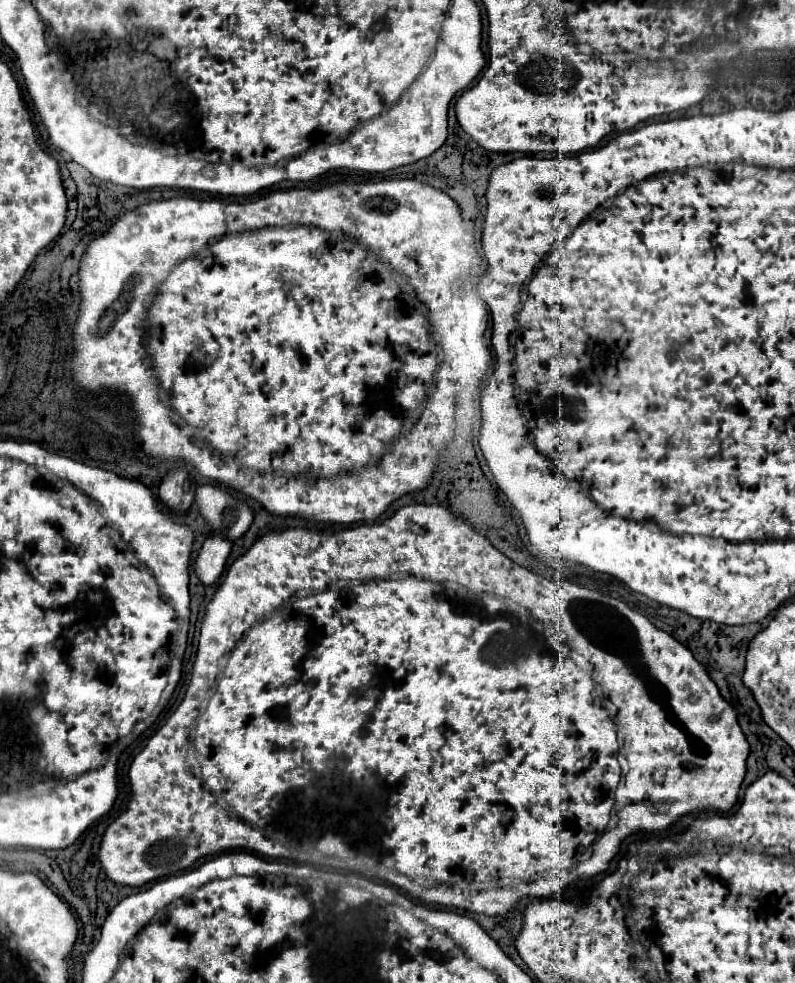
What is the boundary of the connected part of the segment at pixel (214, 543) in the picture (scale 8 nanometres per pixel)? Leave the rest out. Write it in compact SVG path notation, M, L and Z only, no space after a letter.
M211 534L203 542L201 552L195 560L195 572L205 586L219 580L219 576L225 570L225 562L229 558L231 548L233 548L233 542L229 542L229 538L221 538L221 534L215 534L215 536Z

